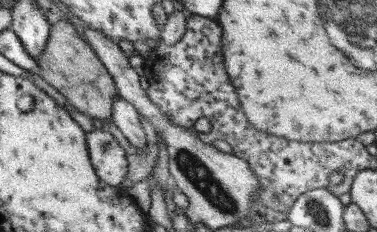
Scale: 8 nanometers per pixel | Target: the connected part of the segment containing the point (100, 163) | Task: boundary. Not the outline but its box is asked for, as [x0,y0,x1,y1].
[87,130,128,187]

